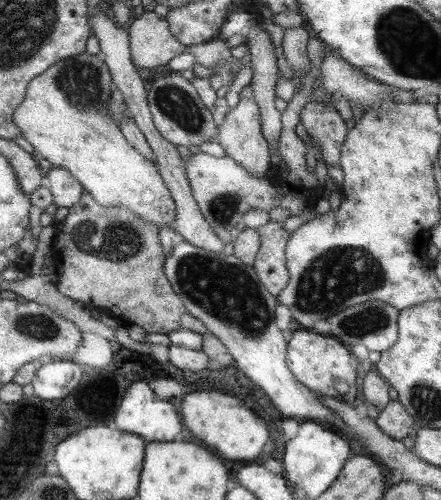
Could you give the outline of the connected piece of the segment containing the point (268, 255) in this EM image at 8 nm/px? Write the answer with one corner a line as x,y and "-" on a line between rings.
268,220
267,224
255,228
260,234
260,249
256,252
253,270
259,275
265,290
277,296
288,284
288,269
284,265
284,248
288,244
289,232
281,229
281,223

